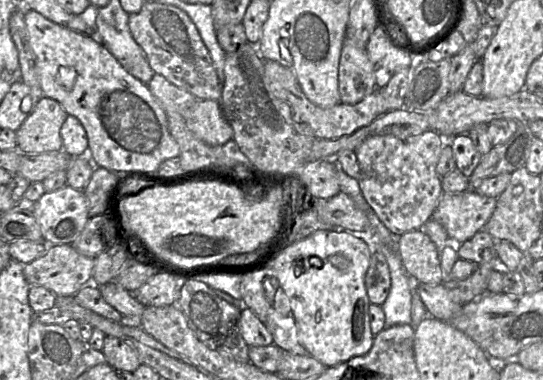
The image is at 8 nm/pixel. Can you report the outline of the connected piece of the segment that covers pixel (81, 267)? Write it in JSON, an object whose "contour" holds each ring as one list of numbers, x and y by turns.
{"contour":[[49,245,43,256,23,266,23,273,30,286,45,287,57,297,73,297,82,287,92,283,94,259,79,253,72,245]]}

